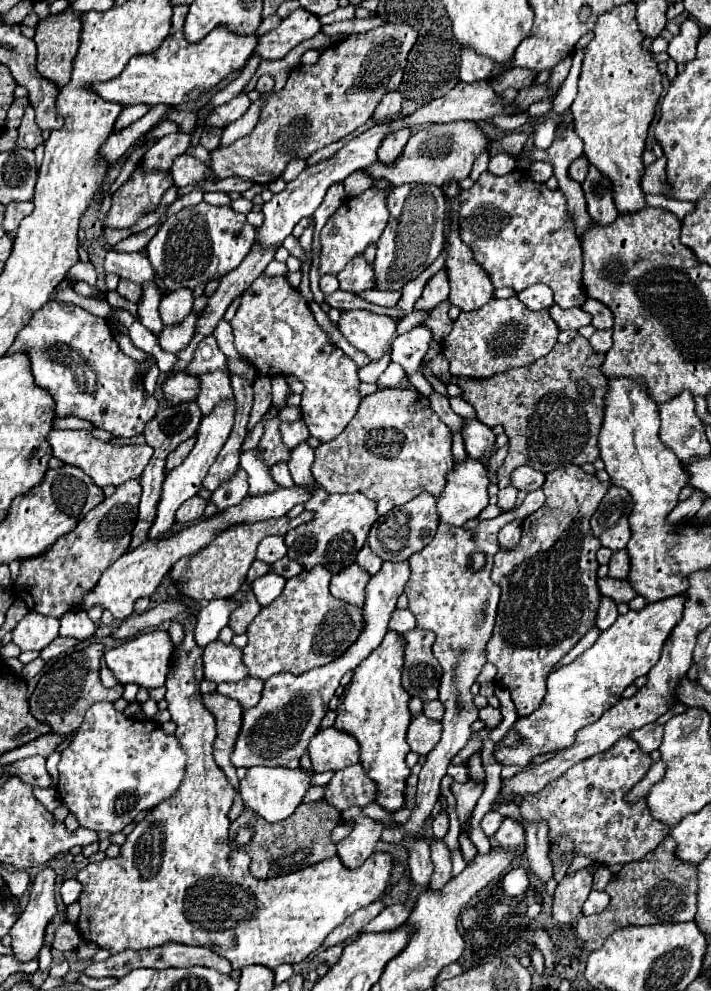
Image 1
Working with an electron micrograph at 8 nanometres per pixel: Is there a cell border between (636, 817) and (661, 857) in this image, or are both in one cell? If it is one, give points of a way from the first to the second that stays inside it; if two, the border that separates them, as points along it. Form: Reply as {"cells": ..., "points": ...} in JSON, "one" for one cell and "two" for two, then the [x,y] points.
{"cells":"two","points":[[624,865],[628,862],[645,858],[648,852],[652,852],[652,850],[658,847],[663,837]]}

